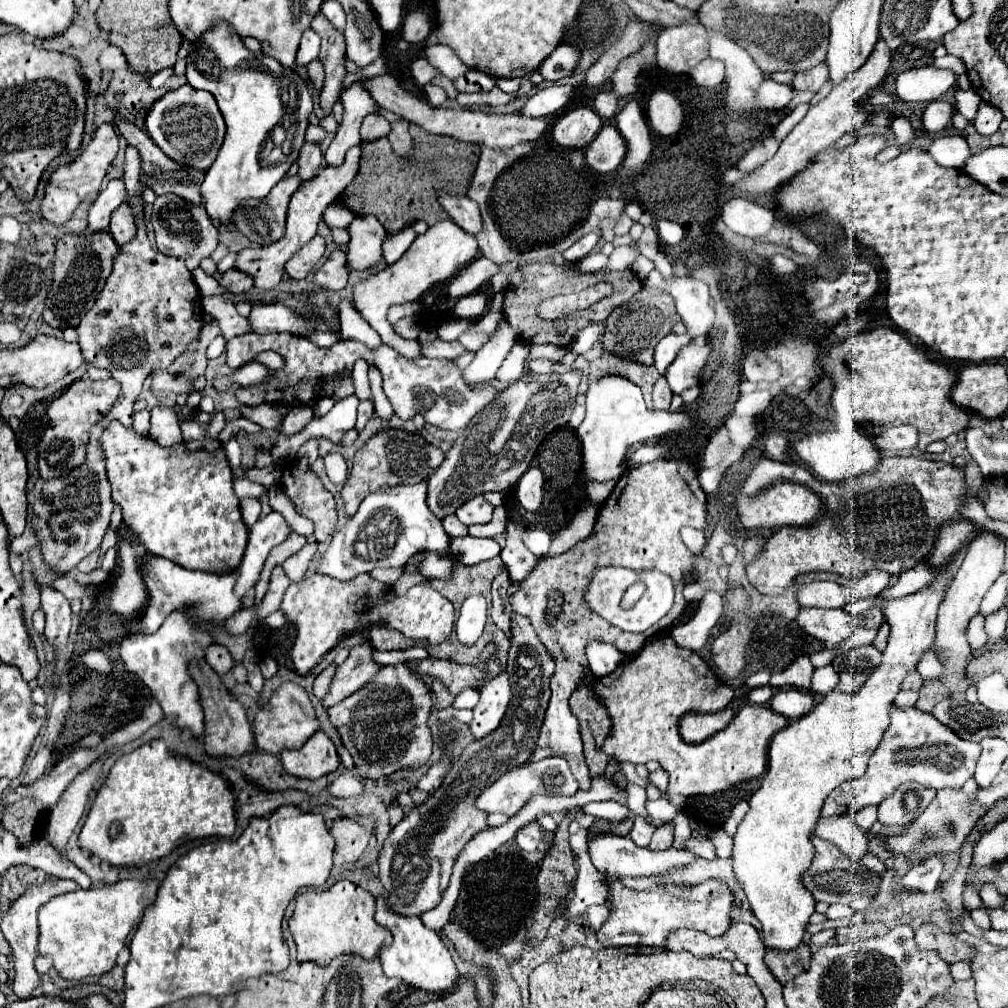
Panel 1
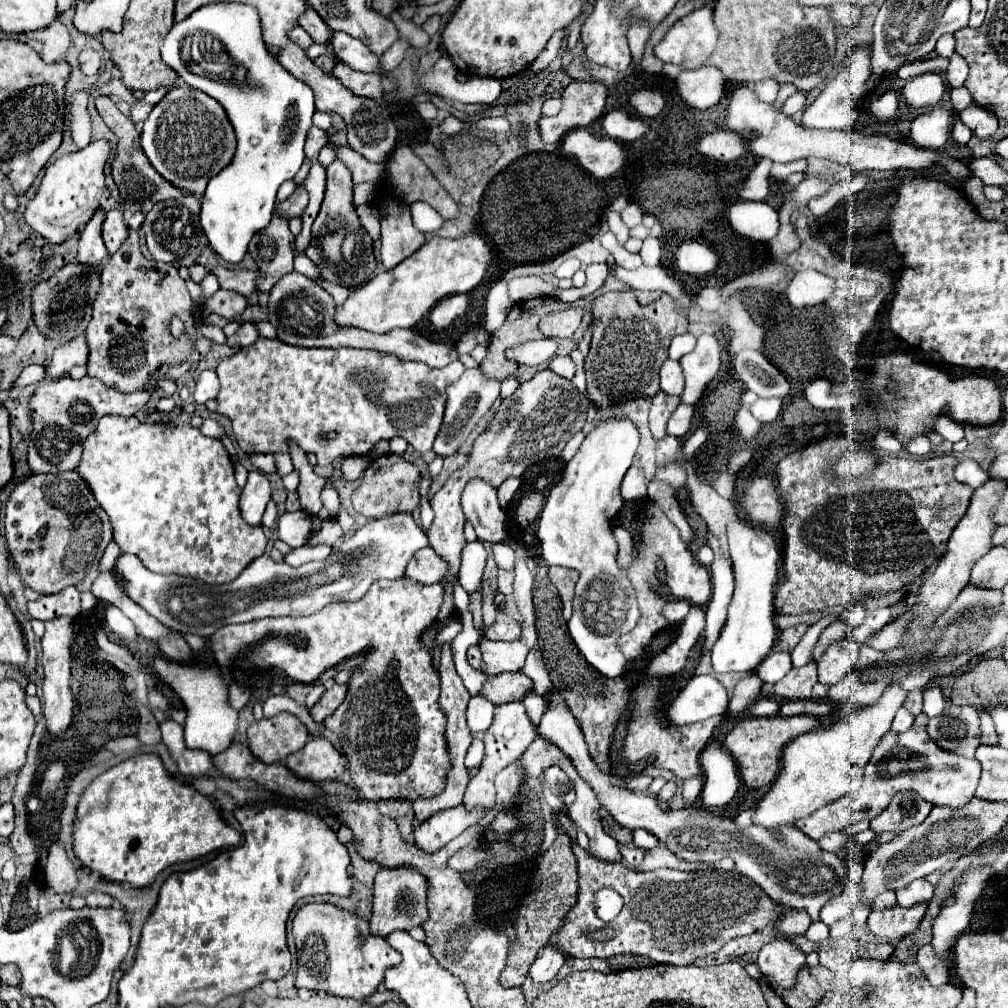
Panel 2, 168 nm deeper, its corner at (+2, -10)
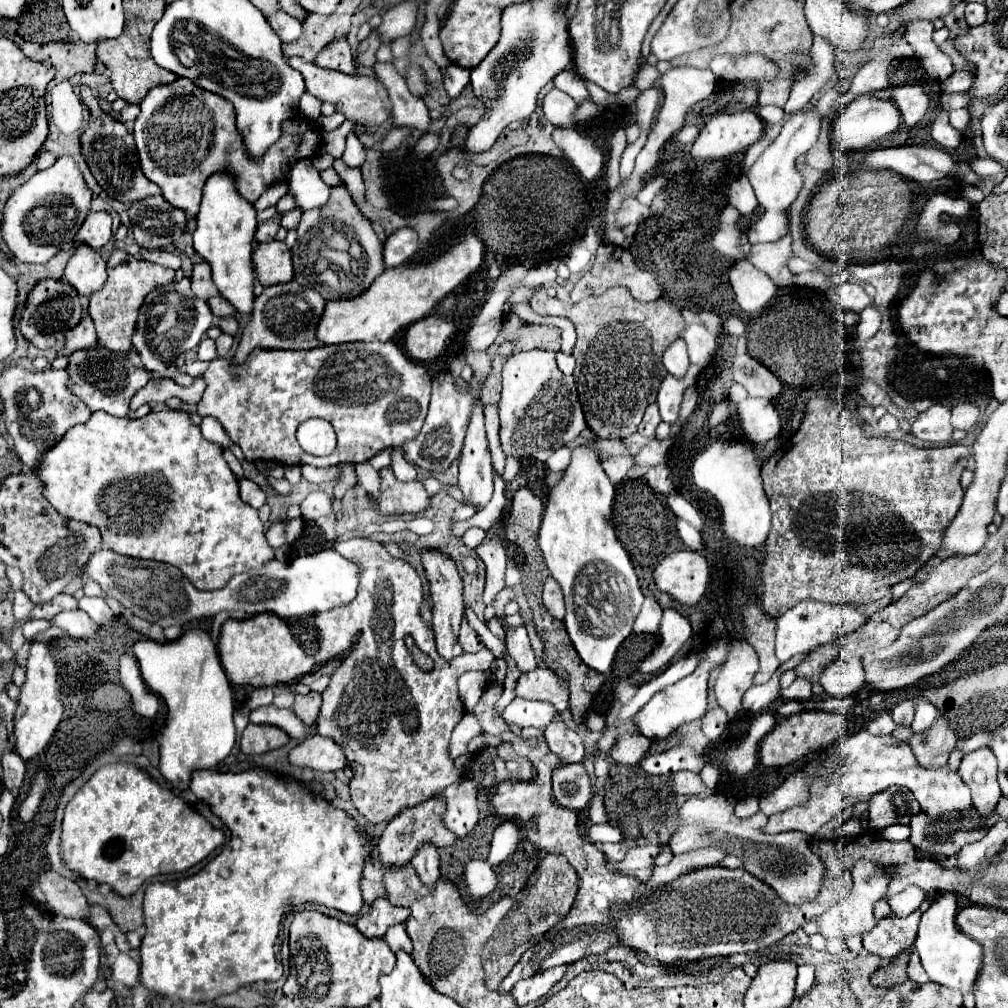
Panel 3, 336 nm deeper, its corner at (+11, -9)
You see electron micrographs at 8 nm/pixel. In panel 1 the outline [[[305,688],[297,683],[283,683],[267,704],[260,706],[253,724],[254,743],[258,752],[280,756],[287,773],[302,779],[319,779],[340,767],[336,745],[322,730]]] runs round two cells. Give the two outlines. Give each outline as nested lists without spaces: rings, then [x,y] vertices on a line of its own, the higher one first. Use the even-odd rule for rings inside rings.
[[[283,683],[267,704],[260,706],[253,724],[254,743],[258,752],[278,755],[283,750],[299,749],[315,733],[320,723],[305,688],[297,683]]]
[[[322,730],[316,731],[299,749],[283,750],[280,760],[287,773],[302,779],[319,779],[340,767],[336,745]]]

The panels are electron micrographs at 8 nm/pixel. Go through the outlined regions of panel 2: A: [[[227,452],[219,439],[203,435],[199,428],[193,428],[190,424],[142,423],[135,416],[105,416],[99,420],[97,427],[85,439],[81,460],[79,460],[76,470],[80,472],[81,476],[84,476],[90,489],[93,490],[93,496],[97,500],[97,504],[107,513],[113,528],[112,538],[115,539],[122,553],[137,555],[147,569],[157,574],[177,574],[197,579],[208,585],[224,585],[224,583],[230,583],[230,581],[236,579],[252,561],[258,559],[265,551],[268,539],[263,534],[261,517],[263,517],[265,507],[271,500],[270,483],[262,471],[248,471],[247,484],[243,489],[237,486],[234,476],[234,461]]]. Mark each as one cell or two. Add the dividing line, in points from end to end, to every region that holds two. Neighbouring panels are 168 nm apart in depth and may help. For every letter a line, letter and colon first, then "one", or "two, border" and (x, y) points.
A: two, border (242, 489), (237, 503), (237, 510), (242, 520), (253, 526), (261, 526)

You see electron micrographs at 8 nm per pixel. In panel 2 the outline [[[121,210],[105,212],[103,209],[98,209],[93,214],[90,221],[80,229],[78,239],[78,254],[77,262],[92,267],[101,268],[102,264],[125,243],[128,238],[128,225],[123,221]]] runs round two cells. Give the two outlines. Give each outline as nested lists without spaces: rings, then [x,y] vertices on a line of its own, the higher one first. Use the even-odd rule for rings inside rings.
[[[98,209],[90,221],[80,229],[76,256],[78,263],[101,268],[106,259],[109,258],[102,235],[105,214],[103,209]]]
[[[110,210],[105,214],[102,235],[109,257],[114,255],[128,238],[128,225],[123,221],[121,212],[121,210]]]

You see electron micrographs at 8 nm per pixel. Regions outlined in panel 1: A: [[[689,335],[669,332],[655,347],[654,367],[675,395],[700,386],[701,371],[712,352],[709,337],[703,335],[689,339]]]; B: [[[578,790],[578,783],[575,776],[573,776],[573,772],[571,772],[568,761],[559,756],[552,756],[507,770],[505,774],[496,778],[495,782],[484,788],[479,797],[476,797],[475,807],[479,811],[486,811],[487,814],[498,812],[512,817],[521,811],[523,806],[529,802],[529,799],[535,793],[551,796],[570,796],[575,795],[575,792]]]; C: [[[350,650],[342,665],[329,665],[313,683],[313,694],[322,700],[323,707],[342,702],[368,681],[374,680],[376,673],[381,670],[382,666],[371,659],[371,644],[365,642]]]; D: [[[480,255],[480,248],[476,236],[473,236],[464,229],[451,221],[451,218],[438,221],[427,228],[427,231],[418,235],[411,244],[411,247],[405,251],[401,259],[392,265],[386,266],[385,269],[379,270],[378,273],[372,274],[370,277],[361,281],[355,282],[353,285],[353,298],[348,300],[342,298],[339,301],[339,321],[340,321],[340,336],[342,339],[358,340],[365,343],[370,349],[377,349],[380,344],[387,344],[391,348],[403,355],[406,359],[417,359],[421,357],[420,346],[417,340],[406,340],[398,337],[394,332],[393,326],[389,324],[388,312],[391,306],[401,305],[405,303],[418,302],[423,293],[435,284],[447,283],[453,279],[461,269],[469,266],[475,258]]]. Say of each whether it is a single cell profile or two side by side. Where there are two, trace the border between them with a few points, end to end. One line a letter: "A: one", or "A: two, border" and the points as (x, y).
A: two, border (689, 342), (678, 351), (664, 375)
B: one
C: two, border (336, 667), (329, 688), (322, 699)
D: two, border (351, 300), (351, 304), (356, 311), (377, 333), (382, 343)

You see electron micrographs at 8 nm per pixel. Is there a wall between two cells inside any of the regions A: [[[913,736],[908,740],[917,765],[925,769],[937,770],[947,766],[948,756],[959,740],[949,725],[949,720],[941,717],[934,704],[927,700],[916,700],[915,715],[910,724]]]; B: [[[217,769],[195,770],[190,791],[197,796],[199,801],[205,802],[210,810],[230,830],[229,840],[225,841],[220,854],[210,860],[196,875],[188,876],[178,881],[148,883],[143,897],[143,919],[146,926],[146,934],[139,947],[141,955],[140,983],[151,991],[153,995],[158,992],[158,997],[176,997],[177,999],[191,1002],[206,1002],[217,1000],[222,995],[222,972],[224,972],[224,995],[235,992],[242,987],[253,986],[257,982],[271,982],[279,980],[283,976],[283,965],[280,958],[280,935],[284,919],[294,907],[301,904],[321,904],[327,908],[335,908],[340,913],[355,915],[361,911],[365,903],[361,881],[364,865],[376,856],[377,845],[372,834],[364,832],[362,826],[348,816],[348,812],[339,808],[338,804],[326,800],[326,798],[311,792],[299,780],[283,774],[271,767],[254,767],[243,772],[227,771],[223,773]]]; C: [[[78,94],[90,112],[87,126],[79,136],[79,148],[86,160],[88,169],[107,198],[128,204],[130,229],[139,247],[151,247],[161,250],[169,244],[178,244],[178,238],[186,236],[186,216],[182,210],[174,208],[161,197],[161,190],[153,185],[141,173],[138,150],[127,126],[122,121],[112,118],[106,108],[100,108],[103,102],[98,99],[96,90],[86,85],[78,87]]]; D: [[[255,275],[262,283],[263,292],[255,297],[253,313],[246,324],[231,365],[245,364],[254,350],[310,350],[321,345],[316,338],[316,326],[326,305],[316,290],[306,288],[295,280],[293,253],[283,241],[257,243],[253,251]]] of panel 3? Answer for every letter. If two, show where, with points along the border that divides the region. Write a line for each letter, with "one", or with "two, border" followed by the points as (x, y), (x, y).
A: two, border (940, 716), (928, 729), (913, 734)
B: one
C: two, border (160, 195), (148, 195), (133, 201), (129, 205)
D: two, border (294, 279), (278, 284), (263, 287)

